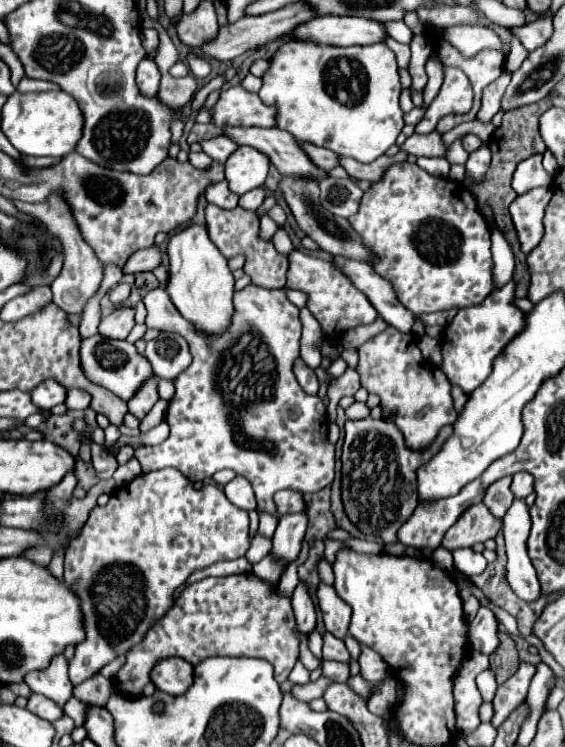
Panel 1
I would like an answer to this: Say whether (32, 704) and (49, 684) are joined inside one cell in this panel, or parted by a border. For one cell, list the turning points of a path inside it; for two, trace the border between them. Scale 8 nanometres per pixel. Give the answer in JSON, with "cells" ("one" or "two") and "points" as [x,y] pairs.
{"cells":"two","points":[[33,693],[40,694],[44,697],[50,698],[53,702],[55,702],[55,704],[57,704],[57,706],[60,706],[60,709],[63,711]]}

